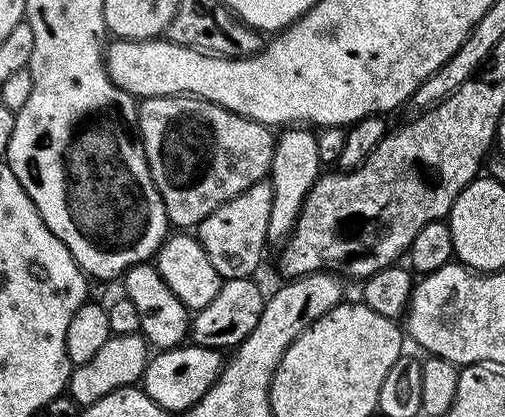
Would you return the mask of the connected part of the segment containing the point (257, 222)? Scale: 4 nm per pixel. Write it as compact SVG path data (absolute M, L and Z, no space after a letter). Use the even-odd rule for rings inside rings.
M271 182L255 183L238 197L226 201L226 205L218 205L218 209L214 209L214 213L210 213L206 221L195 227L194 234L202 249L206 249L210 265L218 269L221 280L246 279L257 274L255 271L260 267L264 247L269 246L270 205L274 205Z

